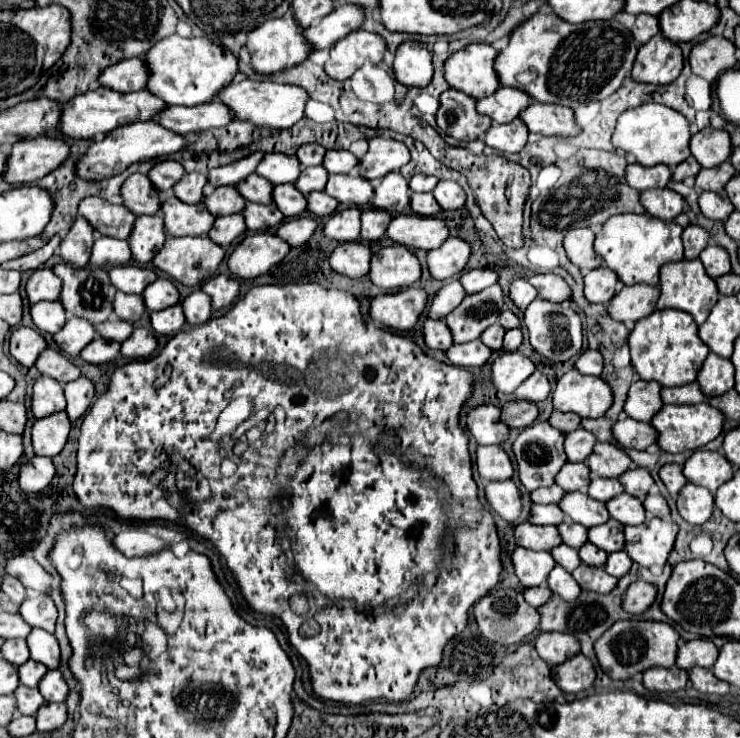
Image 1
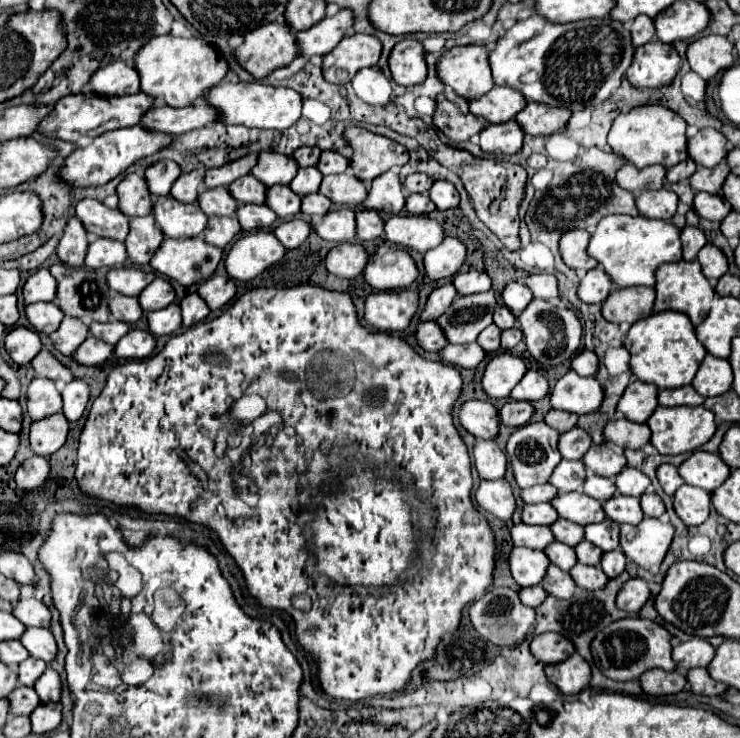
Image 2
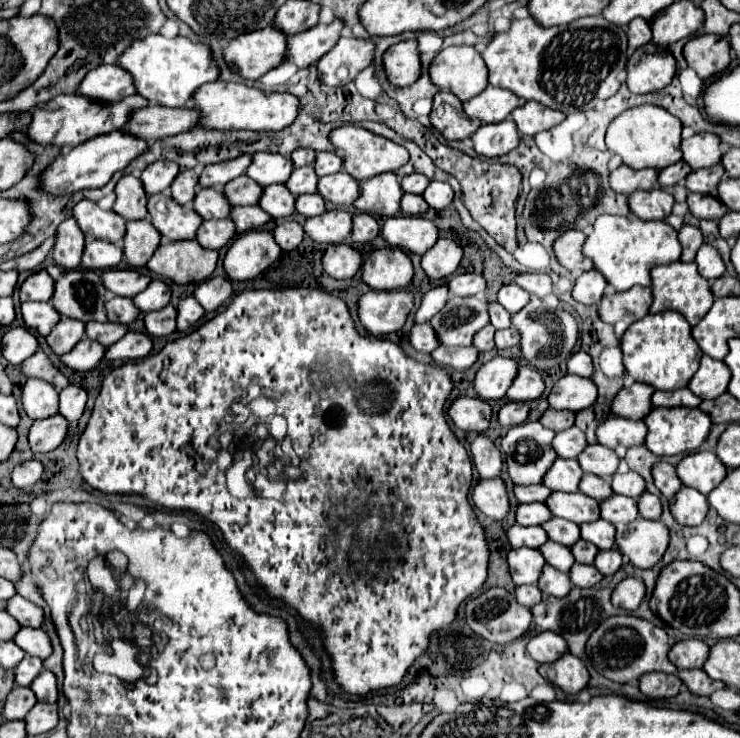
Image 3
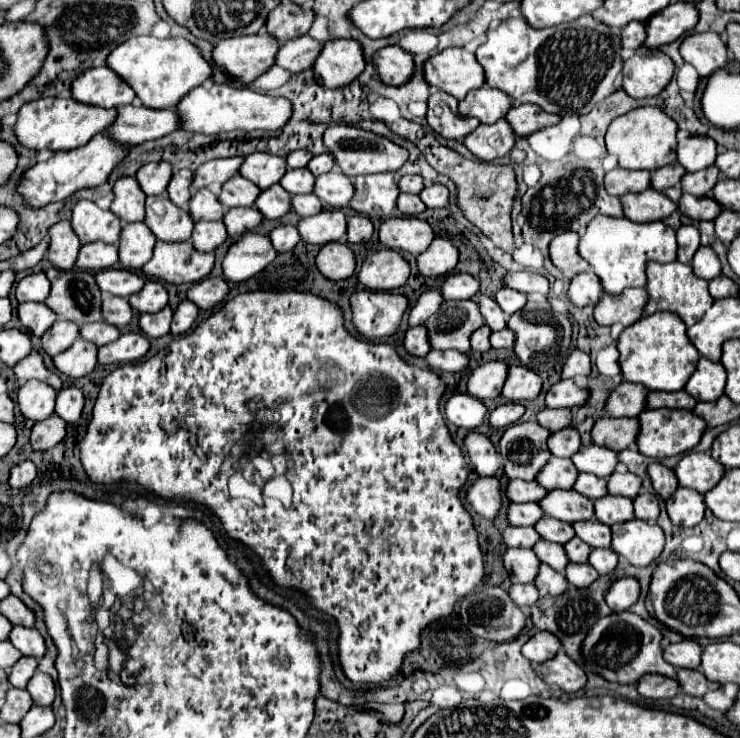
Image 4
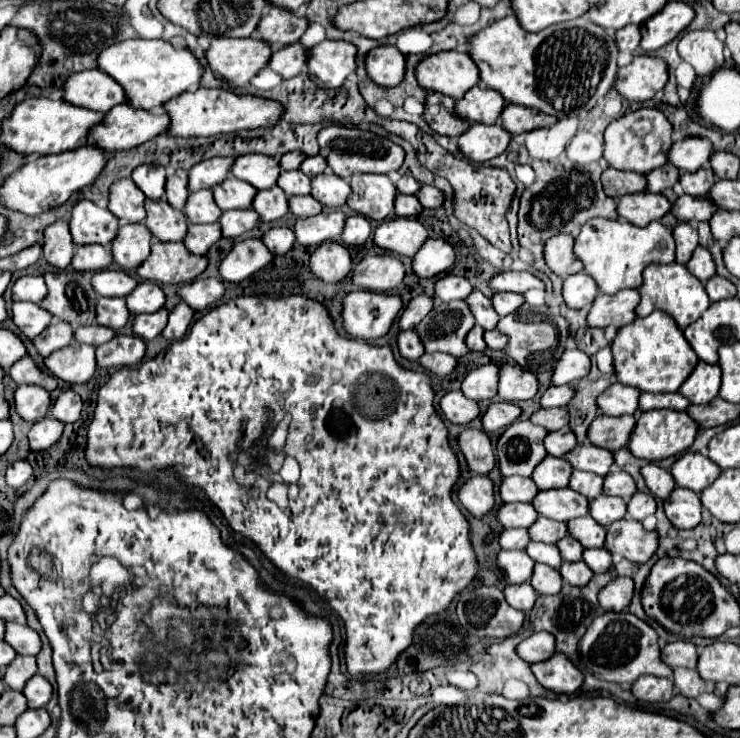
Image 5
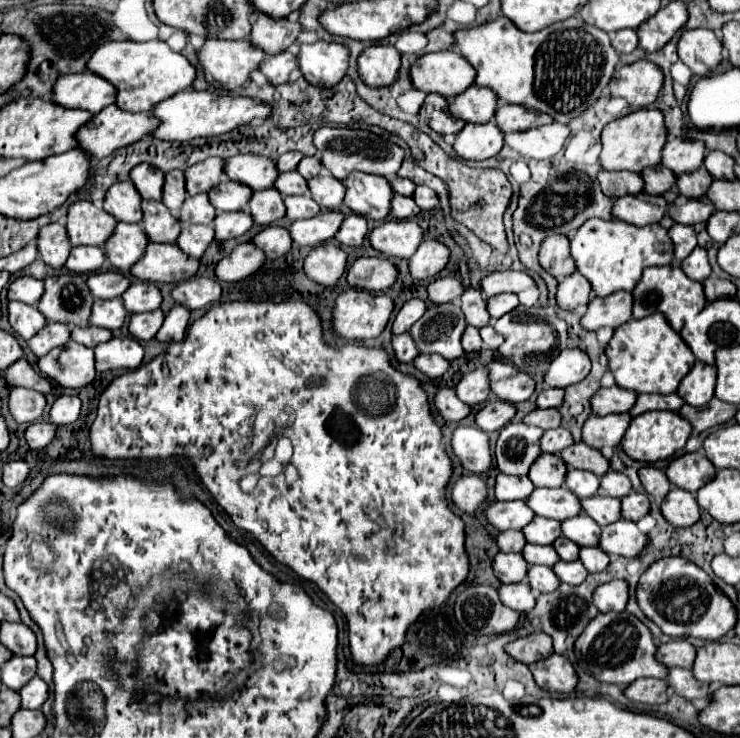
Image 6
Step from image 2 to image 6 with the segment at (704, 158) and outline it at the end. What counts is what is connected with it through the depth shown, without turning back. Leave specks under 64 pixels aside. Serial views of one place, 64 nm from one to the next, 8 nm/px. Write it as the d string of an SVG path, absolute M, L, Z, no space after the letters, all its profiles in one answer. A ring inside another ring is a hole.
M674 138L668 140L664 150L662 150L662 160L660 164L668 170L672 170L676 176L684 172L692 172L702 166L702 160L706 156L706 148L698 140L684 140L684 138Z

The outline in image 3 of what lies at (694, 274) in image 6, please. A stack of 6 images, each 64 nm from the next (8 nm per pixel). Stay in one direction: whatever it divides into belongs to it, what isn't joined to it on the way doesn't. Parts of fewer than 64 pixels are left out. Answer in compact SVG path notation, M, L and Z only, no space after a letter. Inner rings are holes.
M702 244L698 254L696 254L696 266L698 266L698 272L700 276L704 276L708 282L720 278L724 274L724 262L718 254L716 248L712 248L710 244Z

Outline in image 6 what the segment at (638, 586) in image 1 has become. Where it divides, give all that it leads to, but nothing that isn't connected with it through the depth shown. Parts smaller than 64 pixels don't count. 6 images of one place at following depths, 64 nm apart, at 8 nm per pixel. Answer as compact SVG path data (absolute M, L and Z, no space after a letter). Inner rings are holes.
M612 580L594 590L594 606L600 612L622 612L628 602L628 584L624 580Z

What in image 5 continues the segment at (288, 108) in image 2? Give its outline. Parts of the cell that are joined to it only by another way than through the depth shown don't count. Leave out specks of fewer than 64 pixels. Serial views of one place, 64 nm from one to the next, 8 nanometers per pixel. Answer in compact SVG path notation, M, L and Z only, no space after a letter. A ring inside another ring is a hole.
M198 88L194 92L182 92L166 106L166 114L170 116L170 124L166 134L178 138L192 138L192 136L216 136L216 134L230 134L238 130L252 130L260 126L270 126L272 116L282 116L282 106L274 100L266 100L260 96L250 94L234 94L222 88Z

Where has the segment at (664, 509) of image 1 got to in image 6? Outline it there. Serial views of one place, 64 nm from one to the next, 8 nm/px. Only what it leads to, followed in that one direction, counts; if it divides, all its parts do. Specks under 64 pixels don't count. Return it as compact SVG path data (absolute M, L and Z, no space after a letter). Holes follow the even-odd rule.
M630 492L626 498L622 498L622 518L636 522L648 512L650 512L650 502L648 502L646 494ZM632 516L636 516L636 518L632 518Z

